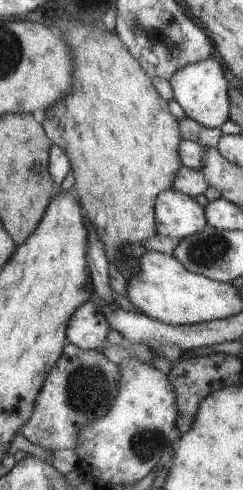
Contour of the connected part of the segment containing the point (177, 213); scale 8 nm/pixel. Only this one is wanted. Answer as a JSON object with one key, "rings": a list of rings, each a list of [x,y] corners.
{"rings":[[[172,188],[157,195],[153,215],[156,233],[175,240],[196,234],[207,224],[204,208],[194,198]]]}

